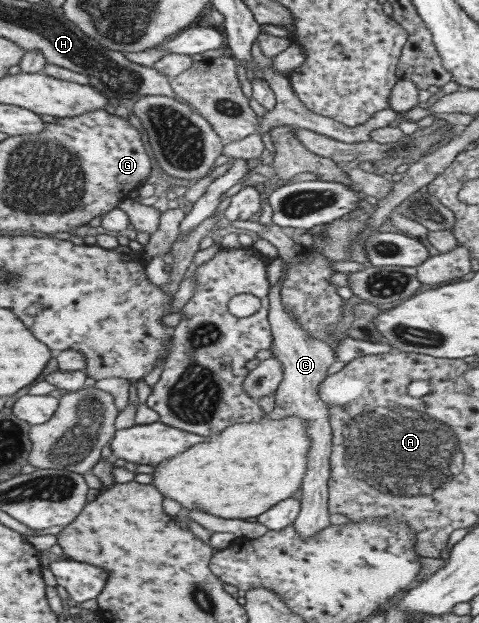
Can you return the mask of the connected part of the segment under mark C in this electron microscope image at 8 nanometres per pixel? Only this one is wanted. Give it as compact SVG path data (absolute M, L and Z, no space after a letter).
M282 262L283 273L279 280L269 286L268 319L273 338L271 353L279 361L283 369L283 378L275 391L275 407L267 414L270 419L284 419L288 416L302 418L307 423L307 432L311 439L311 446L307 455L307 472L302 482L300 495L300 511L293 523L298 536L310 538L330 525L328 511L330 464L329 457L333 451L335 440L329 421L329 411L325 401L319 396L318 390L321 381L326 377L326 371L336 361L335 353L328 343L320 339L312 339L308 330L304 329L295 318L294 312L289 312L282 303L281 289L285 281L285 273L289 264Z

